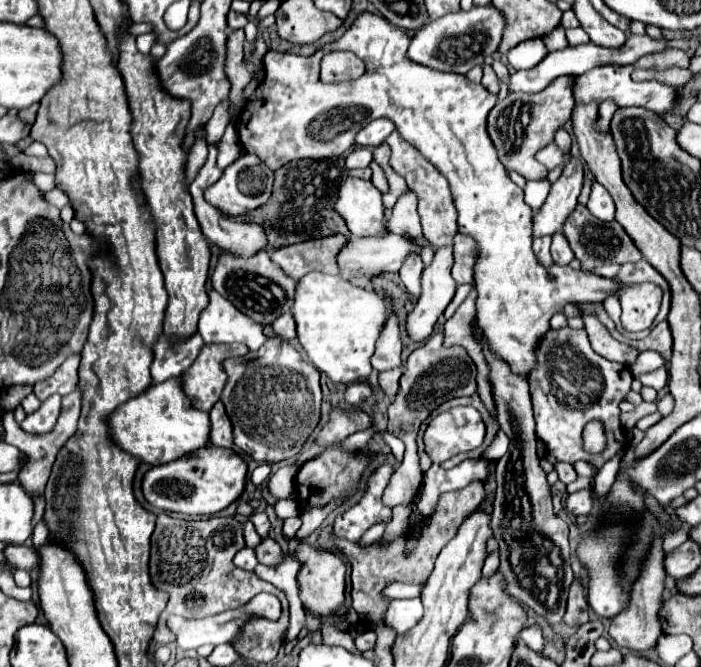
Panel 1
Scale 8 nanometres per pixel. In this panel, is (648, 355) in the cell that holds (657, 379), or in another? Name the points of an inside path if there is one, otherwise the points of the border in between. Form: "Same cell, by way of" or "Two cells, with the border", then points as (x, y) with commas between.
Two cells, with the border (634, 376), (639, 376), (639, 374), (652, 372), (653, 370), (658, 370), (662, 367), (668, 367)

